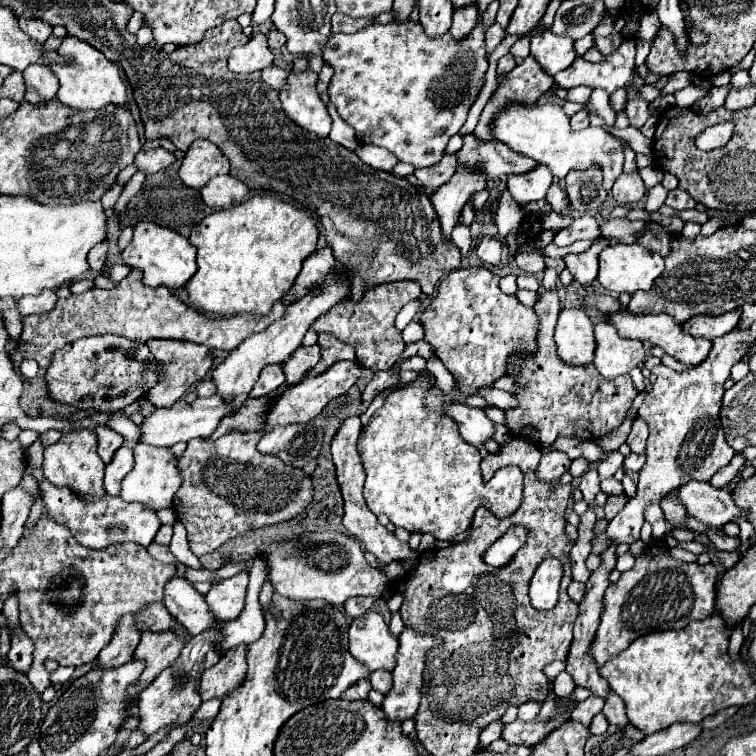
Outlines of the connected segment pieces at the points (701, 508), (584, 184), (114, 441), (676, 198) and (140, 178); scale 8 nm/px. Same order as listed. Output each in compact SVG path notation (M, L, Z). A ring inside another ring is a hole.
M688 481L676 489L676 497L690 517L708 527L720 527L730 523L736 515L744 515L740 509L736 509L732 493L726 487L712 489L708 483Z
M590 165L584 171L570 171L566 175L566 193L570 203L580 213L590 213L600 209L606 199L606 189L602 187L602 169L598 165Z
M98 425L94 431L98 435L98 455L102 457L104 463L110 463L114 451L124 443L124 439L122 439L122 435L118 435L108 425Z
M674 189L666 197L666 205L672 209L694 209L696 201L690 197L690 193L686 193L682 189Z
M138 171L126 185L124 185L124 191L122 191L122 195L120 195L120 199L118 199L118 203L116 203L116 211L121 215L126 214L126 207L128 205L128 201L140 191L140 187L142 187L142 183L144 183L144 175Z

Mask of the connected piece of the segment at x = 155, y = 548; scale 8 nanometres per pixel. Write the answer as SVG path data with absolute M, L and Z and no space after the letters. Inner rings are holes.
M152 543L152 545L148 547L148 553L150 553L154 559L162 561L162 563L174 563L174 565L176 565L176 559L174 559L174 555L172 555L172 553L168 551L168 547L164 547L164 545Z

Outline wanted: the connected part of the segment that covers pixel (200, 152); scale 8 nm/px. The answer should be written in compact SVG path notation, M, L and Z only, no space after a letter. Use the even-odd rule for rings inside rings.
M206 139L194 141L180 165L180 179L192 189L202 189L212 177L228 173L228 159L218 151L218 147Z

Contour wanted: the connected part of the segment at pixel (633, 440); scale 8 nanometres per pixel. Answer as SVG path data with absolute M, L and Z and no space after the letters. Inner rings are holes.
M636 419L634 425L632 425L632 431L630 431L628 439L626 439L626 443L630 445L630 449L634 453L644 453L646 439L648 439L648 427L646 427L646 423L642 419Z

